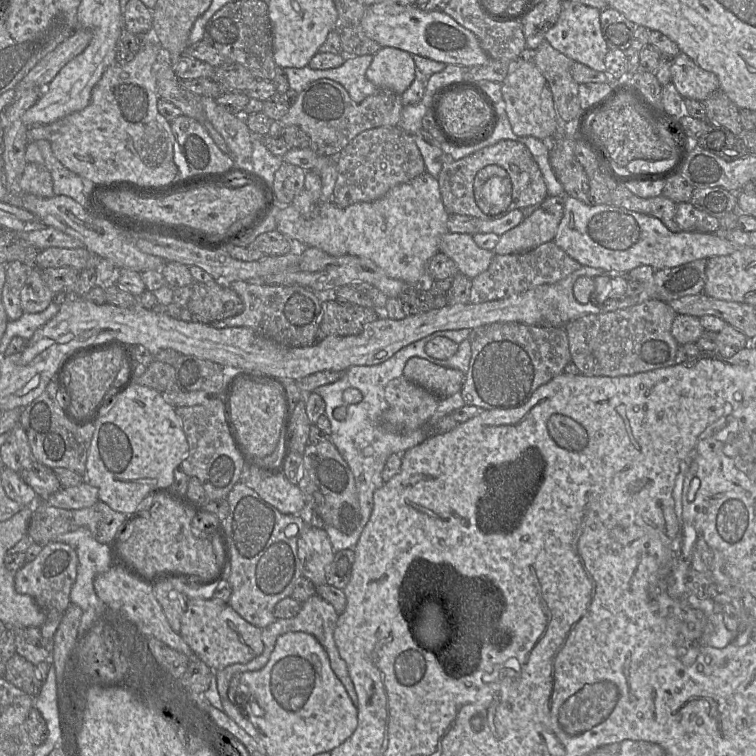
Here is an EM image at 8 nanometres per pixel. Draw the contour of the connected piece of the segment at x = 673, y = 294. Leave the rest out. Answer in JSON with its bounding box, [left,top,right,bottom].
[656,259,708,302]

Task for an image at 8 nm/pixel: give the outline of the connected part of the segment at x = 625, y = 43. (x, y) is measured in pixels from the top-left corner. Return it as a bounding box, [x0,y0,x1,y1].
[600,7,636,52]

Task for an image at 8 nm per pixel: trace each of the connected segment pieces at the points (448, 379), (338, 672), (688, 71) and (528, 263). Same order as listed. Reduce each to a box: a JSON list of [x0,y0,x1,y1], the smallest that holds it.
[[403,357,466,399],[216,594,358,740],[671,52,720,102],[470,241,581,304]]

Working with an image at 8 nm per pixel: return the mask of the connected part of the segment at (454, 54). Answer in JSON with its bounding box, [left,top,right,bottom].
[361,2,489,67]

